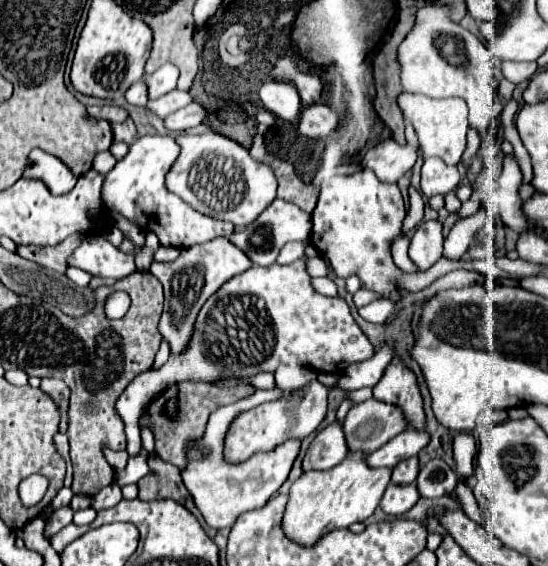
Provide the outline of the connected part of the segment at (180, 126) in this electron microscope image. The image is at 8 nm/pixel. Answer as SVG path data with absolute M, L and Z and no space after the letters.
M190 102L188 106L166 116L164 122L170 132L186 132L190 128L200 126L204 122L204 118L206 118L206 108L200 106L198 102Z

